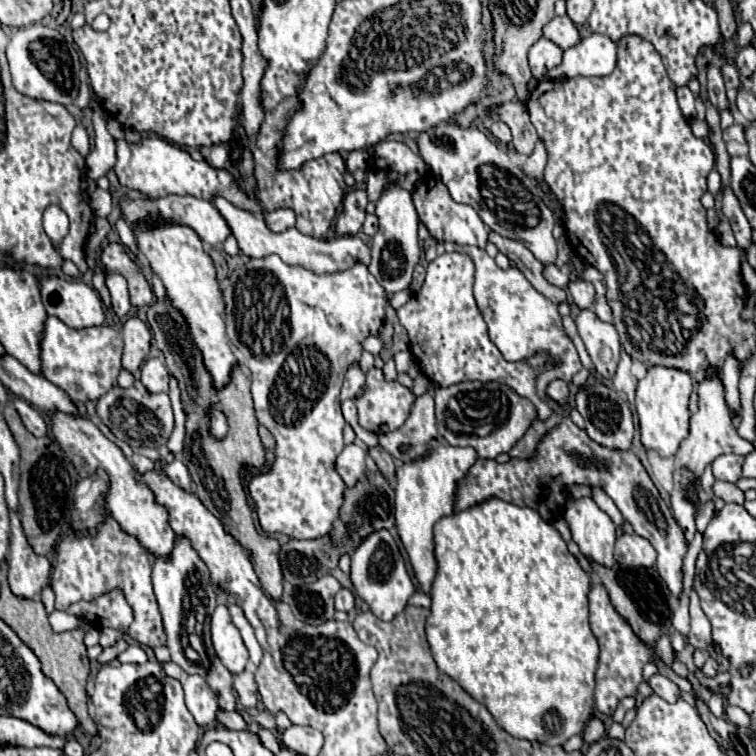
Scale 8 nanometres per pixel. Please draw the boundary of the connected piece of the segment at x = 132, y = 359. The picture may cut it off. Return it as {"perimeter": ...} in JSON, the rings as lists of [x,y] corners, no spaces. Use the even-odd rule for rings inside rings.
{"perimeter":[[[130,317],[122,327],[122,339],[124,339],[122,369],[134,373],[136,369],[140,369],[142,361],[150,351],[150,339],[152,339],[150,329],[138,317]]]}

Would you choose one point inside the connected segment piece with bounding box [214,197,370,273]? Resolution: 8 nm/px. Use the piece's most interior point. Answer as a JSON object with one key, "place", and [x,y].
{"place":[255,239]}

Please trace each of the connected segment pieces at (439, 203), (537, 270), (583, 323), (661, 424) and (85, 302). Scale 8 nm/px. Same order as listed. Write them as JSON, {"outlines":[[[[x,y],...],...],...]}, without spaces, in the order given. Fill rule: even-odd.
{"outlines":[[[[434,175],[422,177],[416,183],[416,189],[412,191],[414,197],[414,205],[416,211],[420,215],[420,221],[426,225],[426,229],[430,231],[430,235],[438,241],[452,241],[452,243],[460,243],[460,245],[476,245],[476,247],[486,247],[488,243],[488,227],[482,223],[482,219],[478,217],[476,209],[470,205],[462,205],[456,203],[446,185],[442,185],[442,181]]],[[[490,233],[490,241],[496,243],[496,247],[500,249],[500,253],[504,253],[524,275],[526,279],[544,295],[548,297],[552,303],[562,303],[566,301],[566,291],[560,287],[554,287],[546,281],[544,277],[544,263],[538,261],[534,257],[534,253],[530,253],[530,249],[522,243],[522,241],[512,241],[506,237],[500,237],[498,233]]],[[[582,309],[574,323],[586,345],[588,355],[594,361],[596,371],[602,377],[612,379],[620,361],[620,337],[616,327],[612,323],[600,321],[592,309]]],[[[654,365],[648,369],[646,377],[638,381],[636,387],[636,413],[640,421],[640,433],[642,433],[642,445],[646,449],[658,451],[662,457],[672,457],[680,441],[688,435],[688,397],[692,393],[694,379],[690,373],[674,369],[674,367],[662,367]]],[[[46,275],[40,279],[40,293],[46,313],[62,319],[68,327],[84,329],[104,323],[104,309],[98,293],[82,281]]]]}

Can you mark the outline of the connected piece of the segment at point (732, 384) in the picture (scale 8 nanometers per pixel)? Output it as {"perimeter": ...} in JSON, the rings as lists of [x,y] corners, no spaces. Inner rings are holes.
{"perimeter":[[[728,353],[726,361],[722,365],[722,379],[726,389],[726,403],[730,407],[730,413],[736,413],[740,409],[740,397],[738,397],[738,377],[740,377],[740,363],[738,359]]]}

